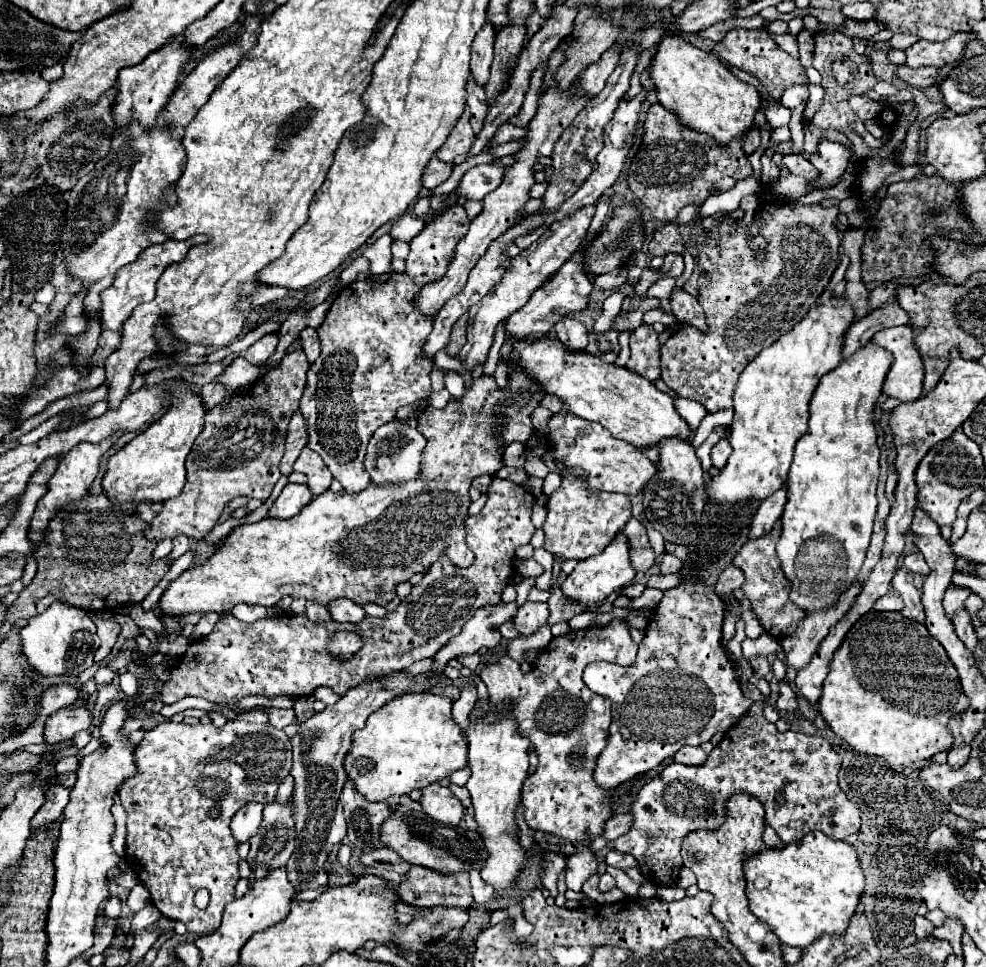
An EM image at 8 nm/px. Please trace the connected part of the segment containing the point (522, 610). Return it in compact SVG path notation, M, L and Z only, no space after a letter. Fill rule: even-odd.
M526 602L518 608L518 614L512 618L514 628L520 634L532 634L548 620L548 604L542 602Z

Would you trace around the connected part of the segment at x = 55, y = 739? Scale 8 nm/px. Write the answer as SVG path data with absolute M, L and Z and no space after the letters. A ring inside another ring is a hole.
M66 706L66 708L54 712L52 716L48 716L46 728L44 728L44 740L48 744L58 744L62 740L70 740L70 738L74 738L76 732L88 730L90 724L92 724L92 718L90 718L90 712L86 706L84 708Z

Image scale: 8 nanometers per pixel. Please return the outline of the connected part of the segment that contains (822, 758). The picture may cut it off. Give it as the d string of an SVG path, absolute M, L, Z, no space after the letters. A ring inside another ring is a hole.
M762 702L752 704L748 714L724 734L722 742L710 752L708 760L700 768L684 766L676 762L666 764L664 770L654 780L644 784L642 790L638 792L630 812L634 824L626 834L622 834L614 842L614 848L618 852L632 854L640 864L638 866L640 872L654 884L668 884L668 886L676 884L678 872L682 868L682 858L680 858L682 838L688 832L700 828L716 830L724 822L724 800L740 790L756 796L764 804L766 824L770 824L776 830L776 834L784 844L800 840L800 836L808 834L810 830L822 830L826 836L836 840L844 840L846 836L858 832L860 810L854 802L848 800L848 796L838 786L838 770L842 764L840 754L834 752L830 742L824 740L822 736L808 736L792 730L778 732L778 728L762 716L762 706L764 706Z

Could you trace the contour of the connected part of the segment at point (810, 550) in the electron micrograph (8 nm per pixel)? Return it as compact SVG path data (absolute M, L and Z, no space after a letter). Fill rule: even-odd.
M876 344L860 348L848 360L842 360L838 368L820 378L820 384L810 400L808 432L796 442L794 462L790 466L786 490L788 502L784 506L782 536L776 546L776 554L782 564L782 572L790 582L790 600L806 614L832 608L840 594L844 594L858 578L866 550L872 536L872 522L876 516L876 482L878 482L878 456L876 430L874 430L874 404L880 396L882 382L892 364L892 354Z

